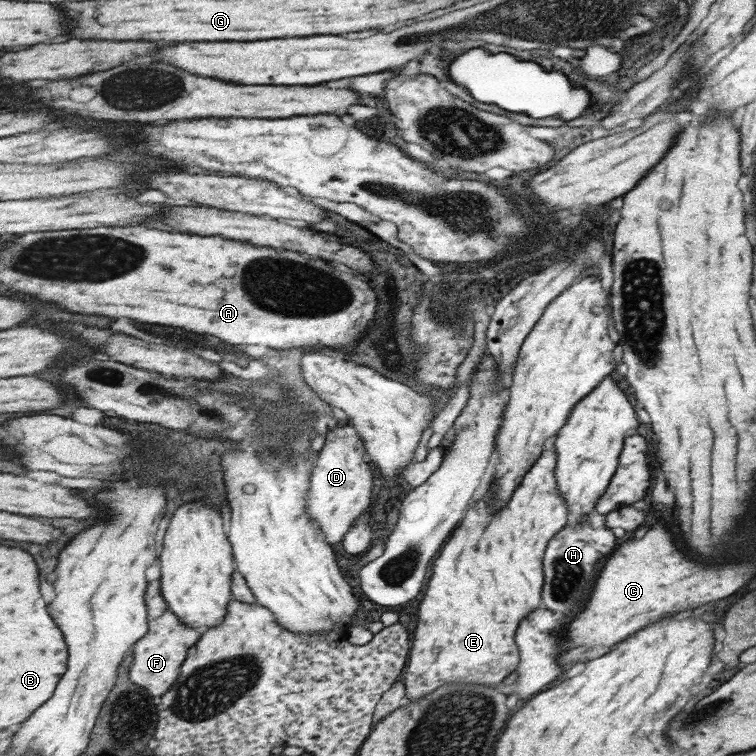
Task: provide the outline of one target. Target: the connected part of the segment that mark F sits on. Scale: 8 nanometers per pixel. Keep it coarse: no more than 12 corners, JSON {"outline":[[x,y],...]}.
{"outline":[[147,590],[150,629],[134,646],[130,679],[159,699],[178,682],[203,630]]}

